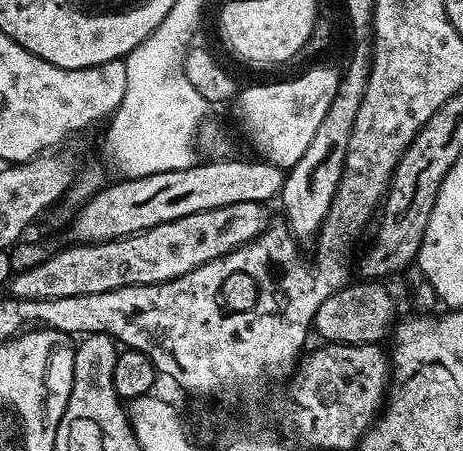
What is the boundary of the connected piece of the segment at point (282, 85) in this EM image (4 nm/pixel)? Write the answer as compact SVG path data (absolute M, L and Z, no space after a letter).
M318 66L306 71L298 78L282 80L280 82L266 82L244 87L236 94L232 107L234 116L248 138L251 146L258 152L261 159L276 165L276 167L287 170L295 166L296 162L304 156L305 149L313 139L317 131L317 125L324 120L329 105L339 87L341 73L328 66Z

